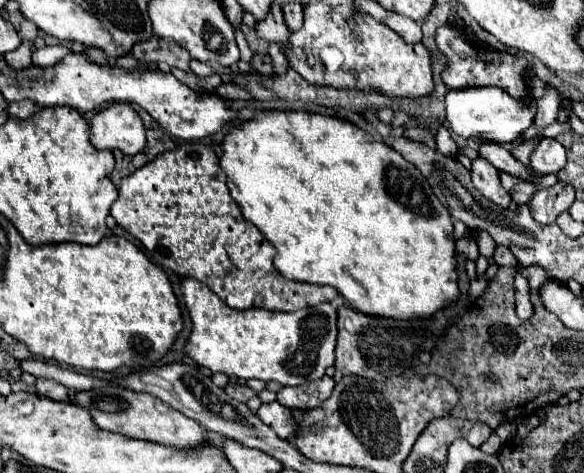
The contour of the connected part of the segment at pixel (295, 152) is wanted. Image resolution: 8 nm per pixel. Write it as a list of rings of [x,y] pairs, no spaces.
[[[260,111],[252,119],[230,129],[230,133],[226,133],[220,147],[222,147],[220,167],[226,173],[226,185],[230,189],[232,199],[238,203],[244,219],[256,225],[260,233],[264,233],[264,237],[274,245],[276,249],[274,267],[282,275],[288,275],[288,279],[316,283],[316,285],[330,285],[346,299],[346,303],[352,309],[368,315],[384,315],[394,319],[430,317],[438,309],[444,309],[444,305],[450,305],[454,299],[458,299],[460,291],[456,283],[458,277],[456,277],[456,259],[454,259],[454,239],[452,239],[452,221],[448,209],[442,207],[442,203],[432,195],[430,185],[426,195],[424,175],[390,145],[376,139],[370,131],[356,127],[354,123],[348,123],[344,119],[328,117],[328,115],[316,115],[306,111]]]

